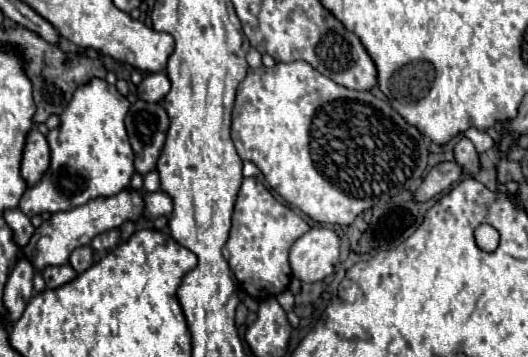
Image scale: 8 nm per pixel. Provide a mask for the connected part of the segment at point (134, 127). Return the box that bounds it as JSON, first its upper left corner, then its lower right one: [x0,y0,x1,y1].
[125,100,169,176]

